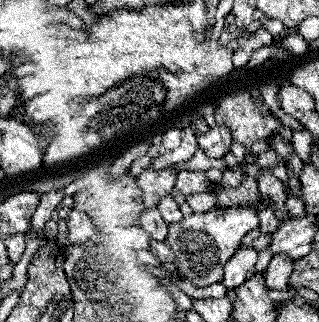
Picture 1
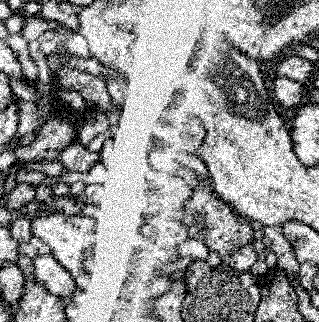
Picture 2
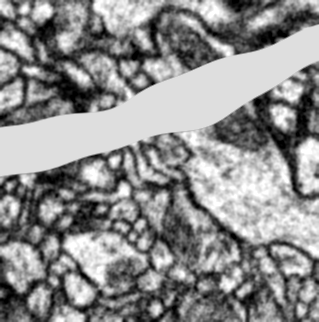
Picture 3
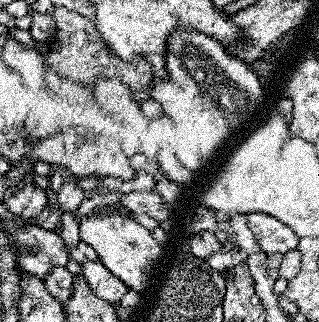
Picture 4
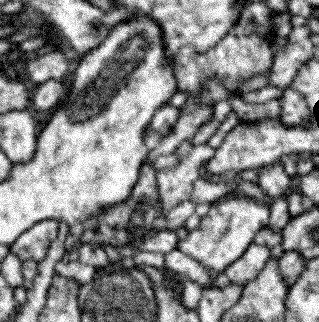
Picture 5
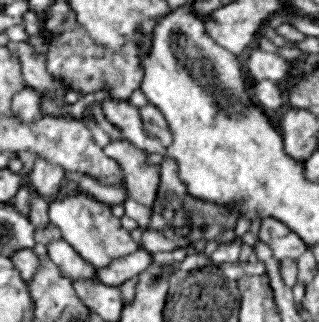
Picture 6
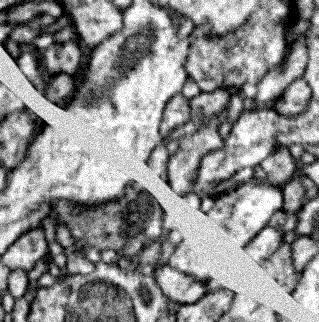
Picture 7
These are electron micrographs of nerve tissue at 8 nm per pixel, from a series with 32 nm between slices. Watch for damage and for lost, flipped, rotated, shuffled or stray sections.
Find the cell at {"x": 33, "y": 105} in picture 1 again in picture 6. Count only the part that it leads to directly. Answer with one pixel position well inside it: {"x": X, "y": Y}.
{"x": 268, "y": 93}

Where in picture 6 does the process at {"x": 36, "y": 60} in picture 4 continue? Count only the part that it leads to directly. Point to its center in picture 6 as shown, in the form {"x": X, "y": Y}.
{"x": 35, "y": 72}

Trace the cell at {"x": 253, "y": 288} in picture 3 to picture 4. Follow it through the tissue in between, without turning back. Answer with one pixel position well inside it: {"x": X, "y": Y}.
{"x": 225, "y": 260}

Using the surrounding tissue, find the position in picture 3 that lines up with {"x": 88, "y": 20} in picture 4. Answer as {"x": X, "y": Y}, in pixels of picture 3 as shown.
{"x": 78, "y": 0}

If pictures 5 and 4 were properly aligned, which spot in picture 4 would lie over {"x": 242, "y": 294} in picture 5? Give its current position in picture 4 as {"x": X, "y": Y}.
{"x": 112, "y": 311}

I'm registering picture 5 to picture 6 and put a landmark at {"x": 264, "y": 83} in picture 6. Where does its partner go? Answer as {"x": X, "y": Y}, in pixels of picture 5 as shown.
{"x": 54, "y": 83}

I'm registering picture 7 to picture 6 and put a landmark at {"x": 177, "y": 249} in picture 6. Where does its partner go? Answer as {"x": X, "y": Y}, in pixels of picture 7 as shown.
{"x": 128, "y": 262}

